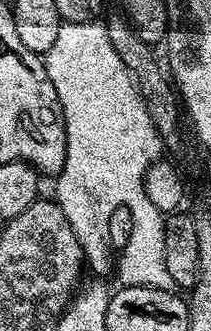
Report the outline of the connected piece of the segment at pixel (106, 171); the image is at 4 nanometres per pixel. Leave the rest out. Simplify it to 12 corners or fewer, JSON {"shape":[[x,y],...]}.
{"shape":[[62,22],[43,56],[67,133],[55,202],[109,191],[131,211],[121,287],[174,290],[163,155],[104,22]]}

